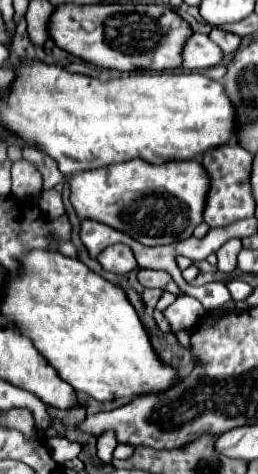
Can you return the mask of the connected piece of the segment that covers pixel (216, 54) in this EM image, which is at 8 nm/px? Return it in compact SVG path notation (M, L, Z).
M193 33L185 45L183 67L185 69L209 69L223 61L221 47L213 43L207 35Z

